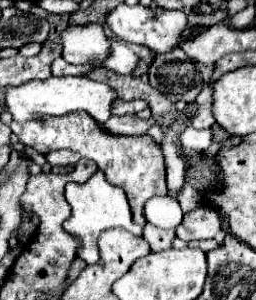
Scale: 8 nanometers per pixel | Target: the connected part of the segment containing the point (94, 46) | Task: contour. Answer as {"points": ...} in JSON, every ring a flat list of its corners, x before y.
{"points":[[99,23,67,25,61,33,63,59,75,65,87,65,91,61,103,63,109,55,105,29]]}

